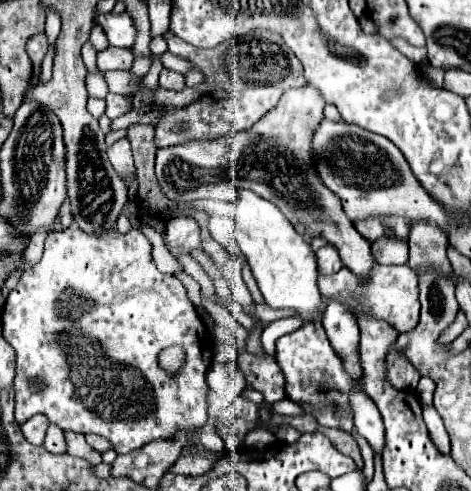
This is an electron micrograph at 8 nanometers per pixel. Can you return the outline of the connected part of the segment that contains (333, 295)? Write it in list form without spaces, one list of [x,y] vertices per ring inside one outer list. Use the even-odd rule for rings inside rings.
[[[374,266],[366,278],[342,268],[340,276],[320,276],[318,286],[322,296],[328,300],[340,300],[350,304],[354,314],[366,310],[378,320],[386,320],[398,332],[410,332],[420,320],[420,300],[418,300],[418,276],[410,266]]]

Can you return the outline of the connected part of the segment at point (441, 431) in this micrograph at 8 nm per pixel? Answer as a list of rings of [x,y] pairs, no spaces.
[[[434,406],[424,408],[424,422],[426,422],[428,434],[430,434],[430,440],[434,442],[434,446],[436,446],[442,454],[448,454],[448,452],[450,452],[450,440],[448,440],[446,428],[444,428],[444,424],[442,424],[442,418],[440,418],[438,412],[434,410]]]

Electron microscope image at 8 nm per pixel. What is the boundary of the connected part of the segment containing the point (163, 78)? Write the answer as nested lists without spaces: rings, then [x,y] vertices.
[[[162,68],[162,72],[160,72],[160,86],[162,88],[168,88],[168,90],[182,90],[184,76],[182,74],[176,74],[172,70]]]

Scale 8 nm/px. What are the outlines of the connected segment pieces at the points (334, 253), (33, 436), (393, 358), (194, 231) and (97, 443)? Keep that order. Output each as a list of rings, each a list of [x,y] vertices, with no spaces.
[[[332,244],[316,250],[316,258],[318,258],[320,274],[336,274],[342,268],[342,260],[338,256],[338,250]]]
[[[38,414],[34,418],[30,418],[24,426],[22,426],[22,434],[26,436],[26,440],[34,446],[42,446],[44,444],[44,436],[46,436],[46,428],[48,428],[48,418]]]
[[[392,348],[388,352],[388,380],[396,389],[416,392],[420,374],[406,358],[400,358],[398,352]]]
[[[174,218],[166,222],[164,230],[166,246],[174,258],[182,254],[190,254],[200,246],[200,232],[198,224],[190,218]]]
[[[88,434],[88,436],[86,436],[86,442],[88,442],[94,450],[98,450],[98,452],[106,452],[106,450],[112,448],[112,444],[110,444],[106,438],[96,436],[96,434]]]

